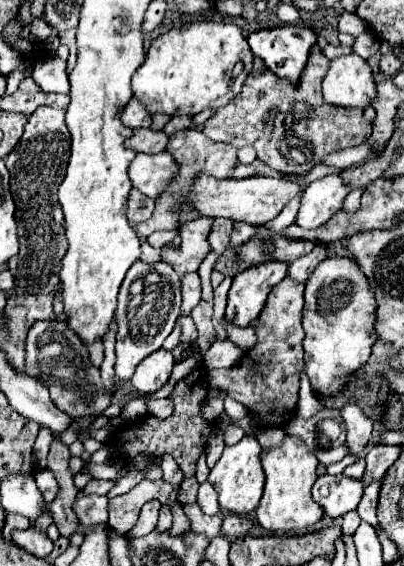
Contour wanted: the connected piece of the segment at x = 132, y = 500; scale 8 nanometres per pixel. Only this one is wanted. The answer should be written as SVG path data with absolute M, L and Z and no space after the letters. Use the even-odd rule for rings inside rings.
M143 479L137 483L129 493L109 499L109 527L113 527L117 533L127 535L129 529L137 523L141 507L151 501L159 499L163 505L173 505L179 497L179 487L159 479Z

